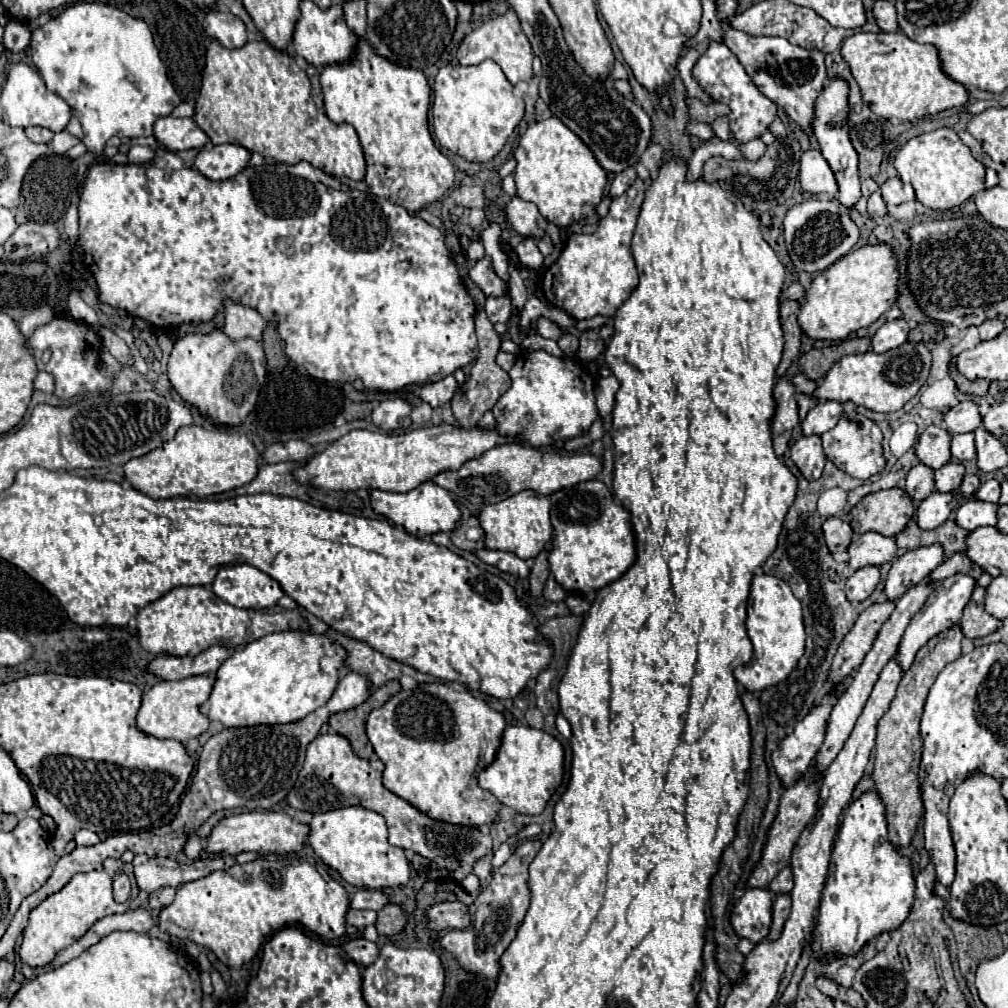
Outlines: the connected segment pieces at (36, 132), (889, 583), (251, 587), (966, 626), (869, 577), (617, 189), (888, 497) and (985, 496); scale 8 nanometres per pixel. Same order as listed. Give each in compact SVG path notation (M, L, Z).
M28 127L26 135L30 135L34 143L52 143L52 137L54 137L54 133L46 127Z
M920 547L918 551L908 551L898 557L884 581L886 601L898 601L908 589L924 581L942 561L942 547Z
M224 565L212 591L226 603L242 609L268 609L284 595L282 587L266 573L252 565Z
M976 587L968 605L964 607L964 613L960 619L960 629L962 629L964 637L968 637L968 639L986 637L988 633L994 633L1000 627L1000 621L994 619L992 615L988 615L982 607L984 593L986 593L984 587Z
M862 567L854 571L854 575L846 581L846 597L848 601L864 601L872 595L880 581L878 567Z
M628 167L626 171L622 171L622 175L616 175L614 177L614 181L612 181L612 185L610 185L610 197L612 199L616 199L616 197L620 197L632 183L634 183L634 179L636 179L636 171L632 169L632 167Z
M886 489L868 493L852 511L852 521L858 523L860 533L880 533L886 537L898 535L914 515L914 503L902 489Z
M994 479L982 483L978 487L978 491L976 491L976 497L980 501L986 501L986 503L998 503L998 499L1000 499L1000 483L994 481Z

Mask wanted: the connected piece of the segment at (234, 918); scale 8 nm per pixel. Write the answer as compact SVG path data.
M276 857L258 859L252 863L246 863L238 869L242 875L236 877L230 871L214 871L204 879L184 883L176 891L176 899L170 907L162 907L158 917L158 929L162 933L168 933L178 939L190 937L202 947L208 947L216 953L216 957L226 963L228 967L240 969L244 963L252 961L260 949L260 945L278 929L290 927L290 925L302 925L304 929L312 931L320 939L340 939L346 933L346 913L350 909L350 895L346 889L336 883L332 877L324 877L318 873L318 869L310 863L292 863L292 861L280 861Z

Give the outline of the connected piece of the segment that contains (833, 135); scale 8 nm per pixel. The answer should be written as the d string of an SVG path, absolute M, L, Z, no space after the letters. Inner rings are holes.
M830 79L824 85L822 95L818 97L818 103L816 103L814 135L820 143L820 151L822 151L824 159L828 161L830 169L836 175L840 205L844 205L846 209L852 209L860 199L860 179L858 179L858 155L856 155L856 151L848 139L848 127L846 127L846 115L848 115L846 95L848 95L848 87L842 79Z

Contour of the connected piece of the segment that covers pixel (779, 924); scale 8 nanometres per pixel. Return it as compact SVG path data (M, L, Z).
M776 893L774 899L774 915L772 915L772 927L768 939L778 939L786 919L790 915L790 895L788 893Z

